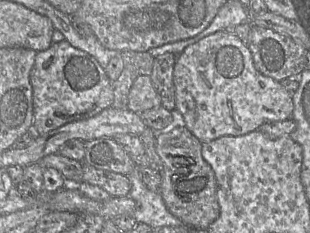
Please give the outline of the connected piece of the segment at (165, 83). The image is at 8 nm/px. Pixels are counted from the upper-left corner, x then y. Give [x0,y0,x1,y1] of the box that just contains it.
[151,53,177,111]

